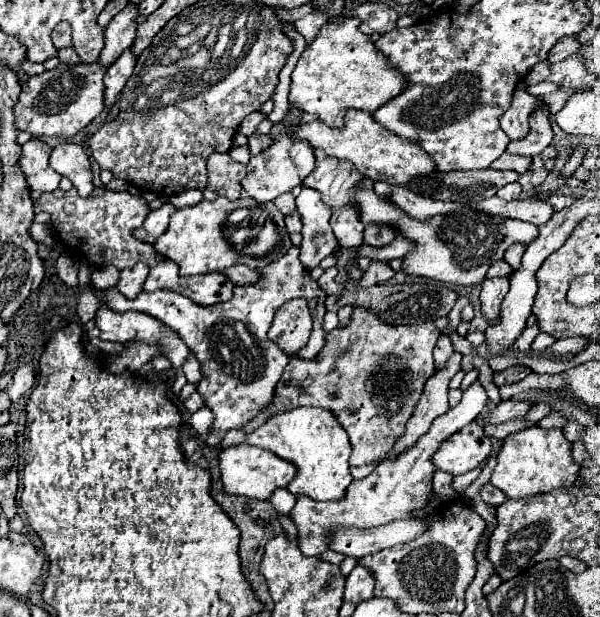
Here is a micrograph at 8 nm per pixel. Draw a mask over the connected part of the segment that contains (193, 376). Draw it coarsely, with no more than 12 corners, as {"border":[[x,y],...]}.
{"border":[[189,354],[183,364],[187,382],[197,388],[201,382],[201,366]]}

